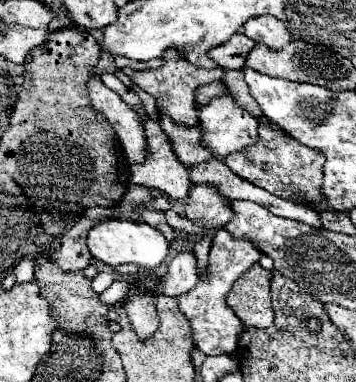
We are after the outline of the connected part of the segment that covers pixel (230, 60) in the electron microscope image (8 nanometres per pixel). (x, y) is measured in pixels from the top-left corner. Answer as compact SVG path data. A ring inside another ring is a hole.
M233 34L233 38L229 42L217 46L217 48L211 48L209 58L215 60L219 66L225 66L225 70L243 68L253 46L255 46L255 42L251 38L247 38L245 34Z

